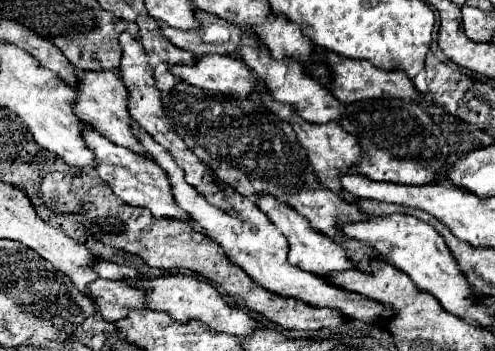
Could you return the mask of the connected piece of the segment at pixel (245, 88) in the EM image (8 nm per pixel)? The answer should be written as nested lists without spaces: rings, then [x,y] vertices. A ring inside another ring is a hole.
[[[206,54],[196,58],[194,64],[176,64],[168,66],[168,70],[182,82],[230,96],[246,98],[256,86],[254,72],[234,56]]]

